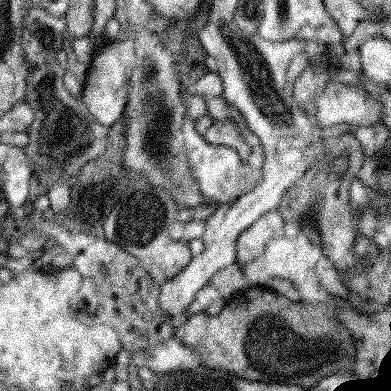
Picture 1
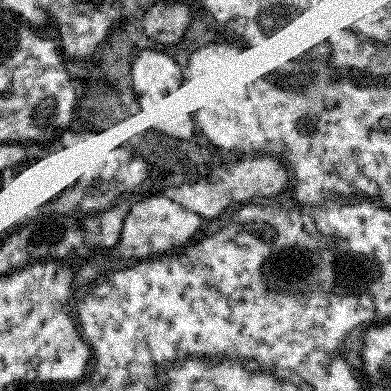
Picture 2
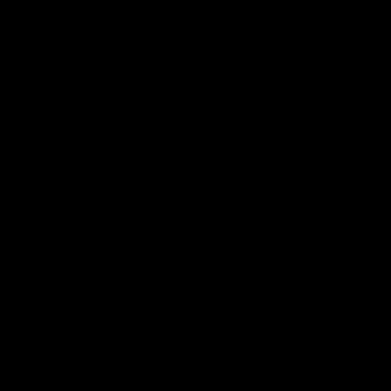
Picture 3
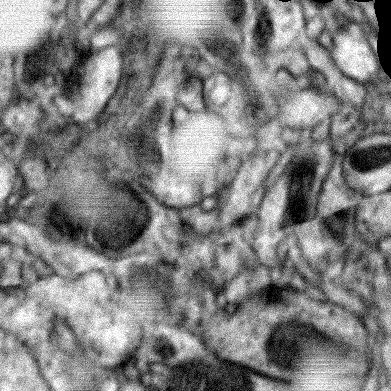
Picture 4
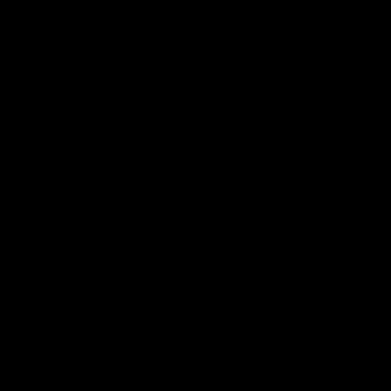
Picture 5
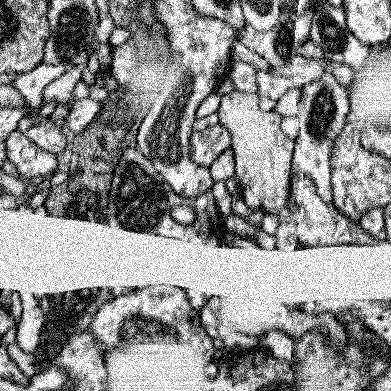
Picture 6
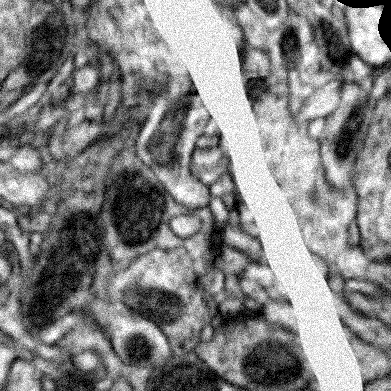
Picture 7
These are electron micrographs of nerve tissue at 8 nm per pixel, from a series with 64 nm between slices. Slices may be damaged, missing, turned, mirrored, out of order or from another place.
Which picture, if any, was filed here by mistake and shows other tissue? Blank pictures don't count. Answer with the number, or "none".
2

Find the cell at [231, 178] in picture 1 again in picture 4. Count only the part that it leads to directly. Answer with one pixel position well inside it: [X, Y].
[155, 159]

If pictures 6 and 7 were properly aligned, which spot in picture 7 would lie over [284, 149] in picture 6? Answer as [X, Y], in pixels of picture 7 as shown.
[311, 154]

